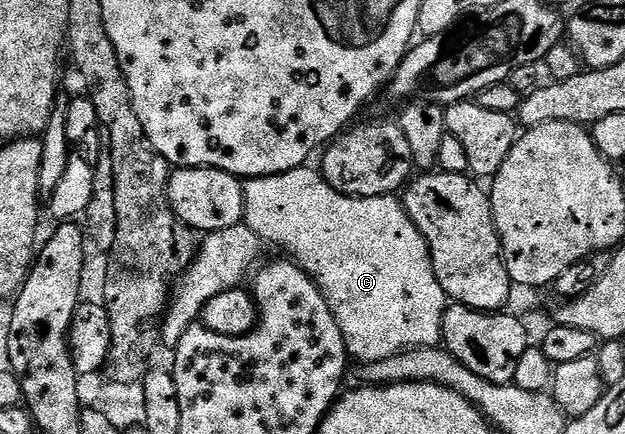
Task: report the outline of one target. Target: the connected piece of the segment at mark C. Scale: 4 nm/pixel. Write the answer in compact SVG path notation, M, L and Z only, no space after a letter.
M305 165L295 167L293 171L287 171L286 173L247 180L244 183L244 217L242 223L243 226L249 227L265 244L273 243L274 246L281 247L284 250L281 252L299 263L303 271L316 282L326 305L330 305L330 313L334 313L334 321L338 321L338 329L342 329L342 337L348 347L349 356L355 362L357 359L357 364L363 365L374 361L382 361L386 357L394 357L400 351L407 351L410 347L434 347L441 342L446 296L442 285L438 285L438 277L434 273L428 243L414 225L414 221L410 221L410 217L404 211L403 202L395 194L366 197L365 199L357 195L343 195L335 191L324 180L323 174L315 166Z

